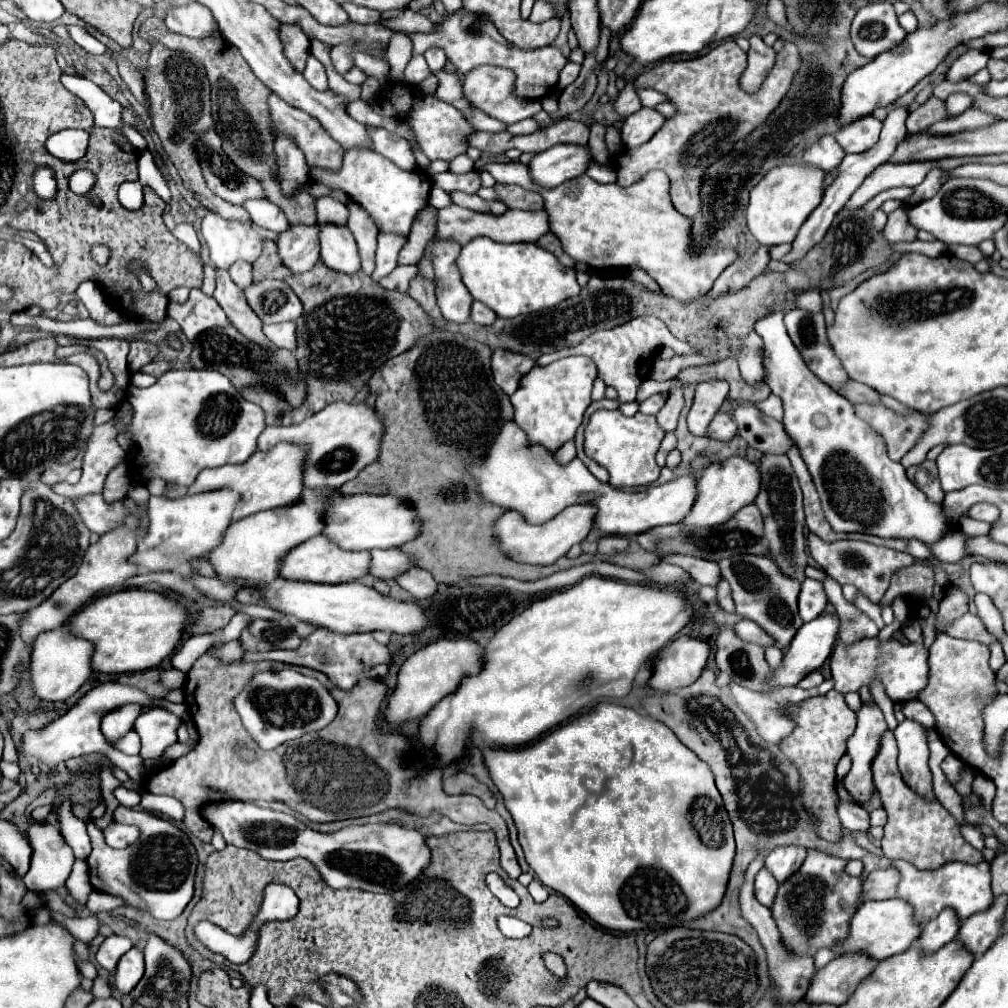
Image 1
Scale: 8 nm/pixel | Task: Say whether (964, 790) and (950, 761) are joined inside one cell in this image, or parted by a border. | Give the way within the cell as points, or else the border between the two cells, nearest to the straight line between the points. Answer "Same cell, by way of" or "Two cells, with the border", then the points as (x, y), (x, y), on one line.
Two cells, with the border (954, 785), (958, 783), (958, 781), (961, 781), (962, 769), (965, 766)

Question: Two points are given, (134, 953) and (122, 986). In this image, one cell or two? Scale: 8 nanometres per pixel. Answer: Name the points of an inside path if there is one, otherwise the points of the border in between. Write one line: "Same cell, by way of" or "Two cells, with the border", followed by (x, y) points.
Same cell, by way of (133, 974)

